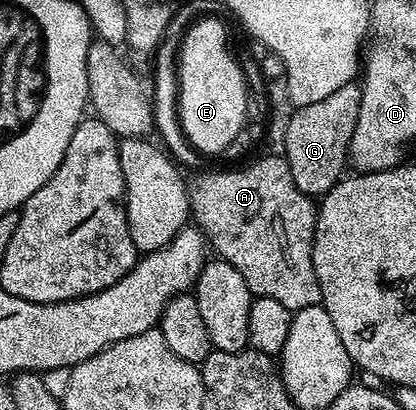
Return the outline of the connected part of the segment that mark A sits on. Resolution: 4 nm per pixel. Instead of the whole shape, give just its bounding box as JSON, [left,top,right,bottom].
[188,155,320,314]

